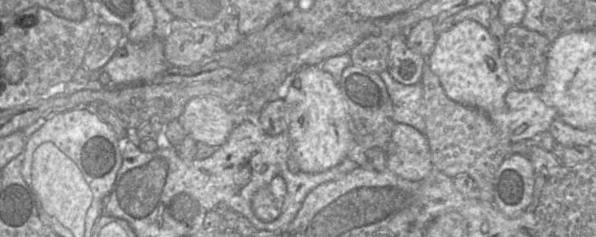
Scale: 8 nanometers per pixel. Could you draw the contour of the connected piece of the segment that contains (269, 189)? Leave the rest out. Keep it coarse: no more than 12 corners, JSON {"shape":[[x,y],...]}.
{"shape":[[275,176],[252,196],[259,219],[273,221],[281,213],[285,181]]}

